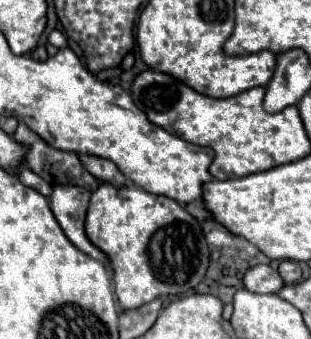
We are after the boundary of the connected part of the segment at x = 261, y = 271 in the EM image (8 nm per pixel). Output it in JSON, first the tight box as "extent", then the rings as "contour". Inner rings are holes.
{"extent":[243,265,285,293],"contour":[[[257,265],[251,267],[245,277],[243,277],[245,289],[253,291],[253,293],[277,293],[279,289],[285,287],[285,281],[281,279],[281,275],[271,269],[269,265]]]}

